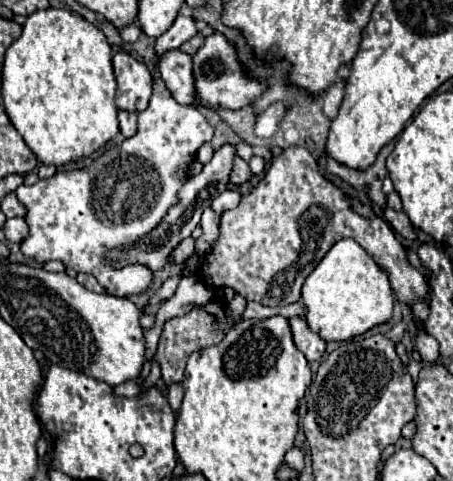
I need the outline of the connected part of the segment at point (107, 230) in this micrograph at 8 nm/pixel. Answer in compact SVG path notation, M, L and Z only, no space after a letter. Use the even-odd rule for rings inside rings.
M156 74L150 106L144 112L138 112L138 132L132 138L126 138L114 148L102 152L88 166L74 170L58 170L50 178L38 180L32 186L22 184L16 190L18 200L28 208L26 222L30 226L30 236L22 242L22 252L38 262L62 260L66 268L74 268L76 272L88 272L96 276L96 280L106 286L114 296L130 296L144 292L152 280L152 272L148 268L128 266L122 270L114 270L106 264L104 254L110 248L136 242L158 226L166 210L176 202L176 192L188 180L188 164L196 158L196 150L204 142L210 142L212 134L214 130L206 122L206 118L194 106L178 104Z

